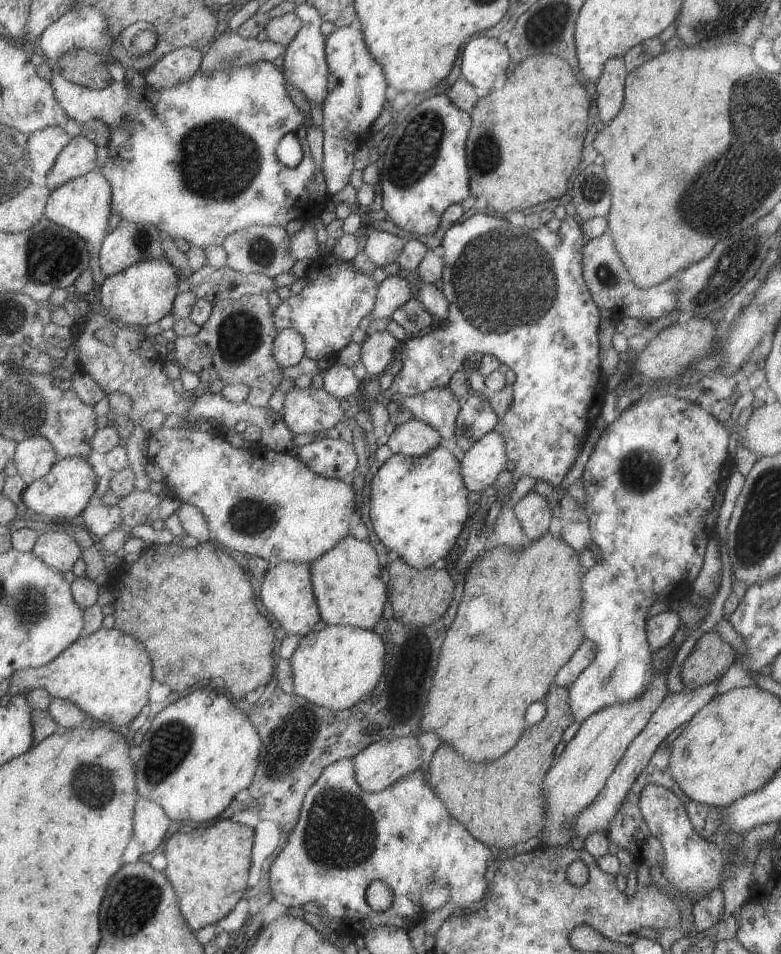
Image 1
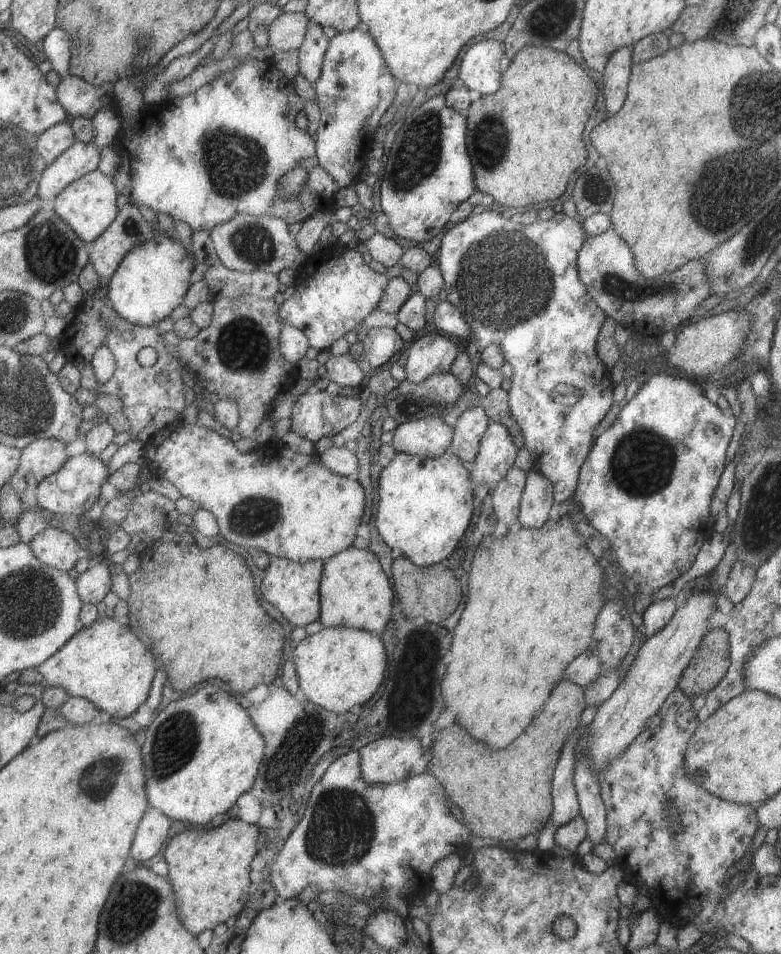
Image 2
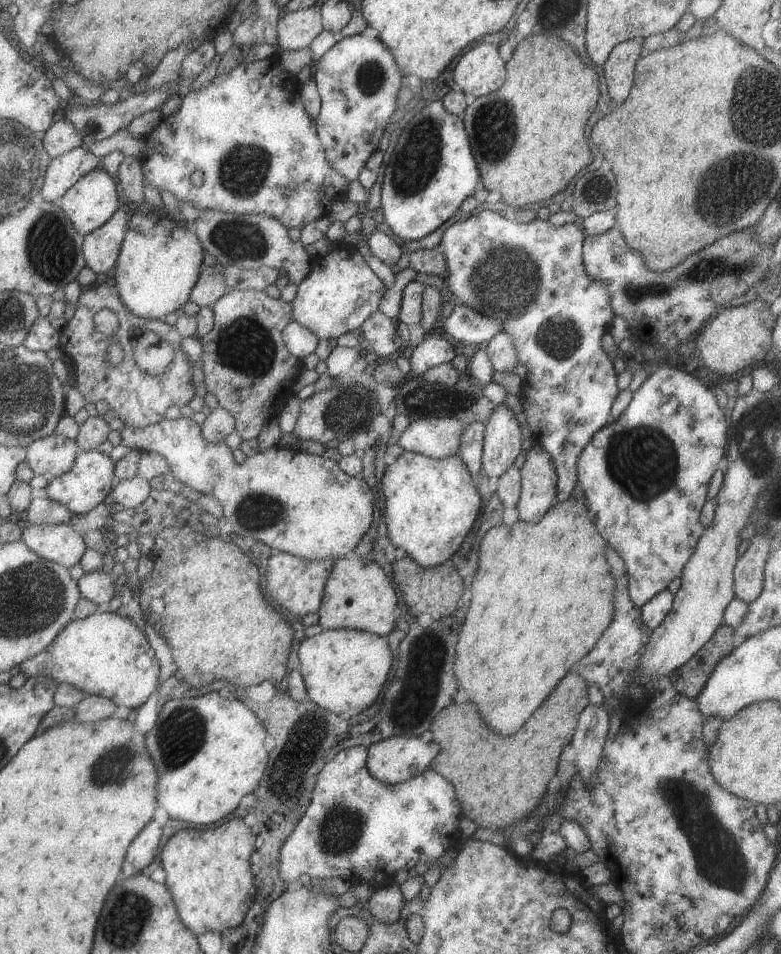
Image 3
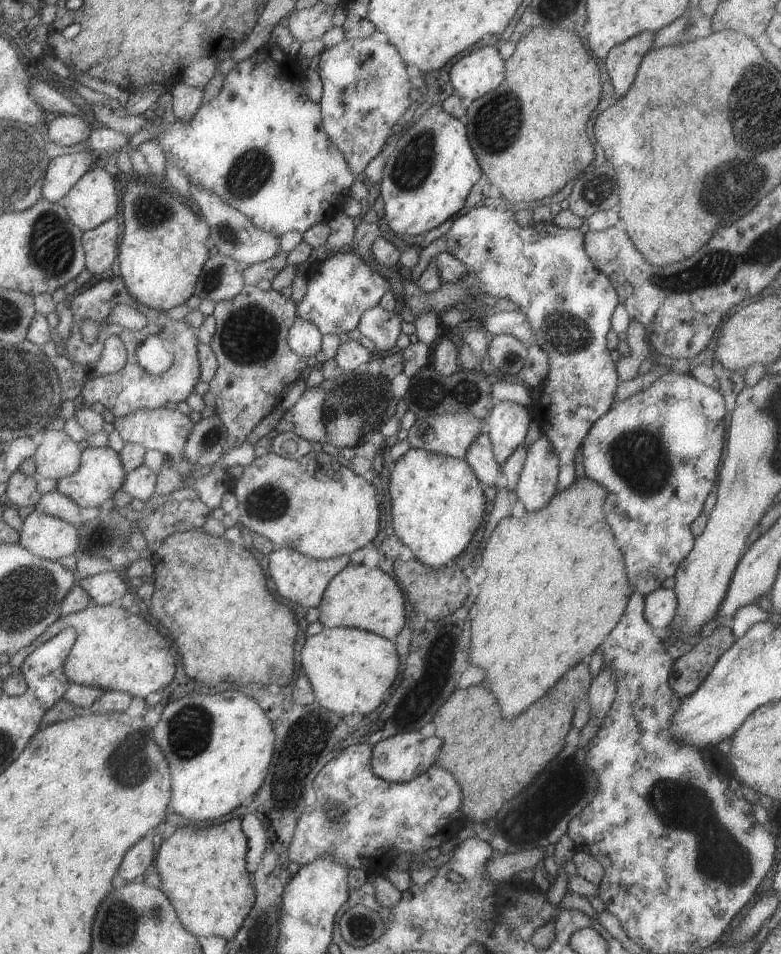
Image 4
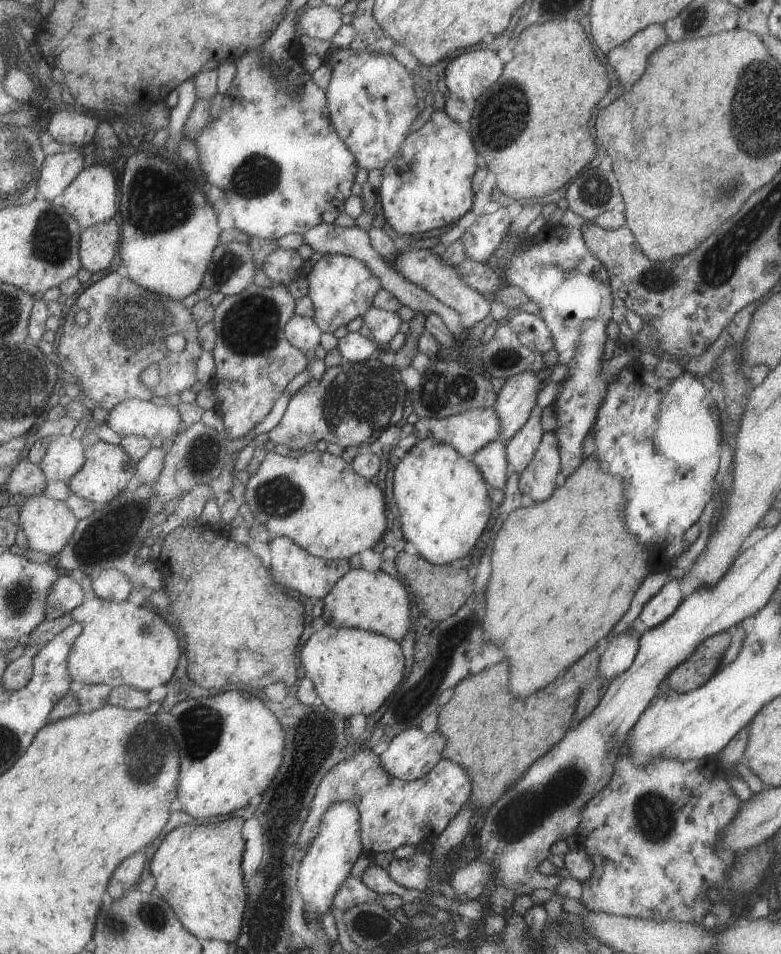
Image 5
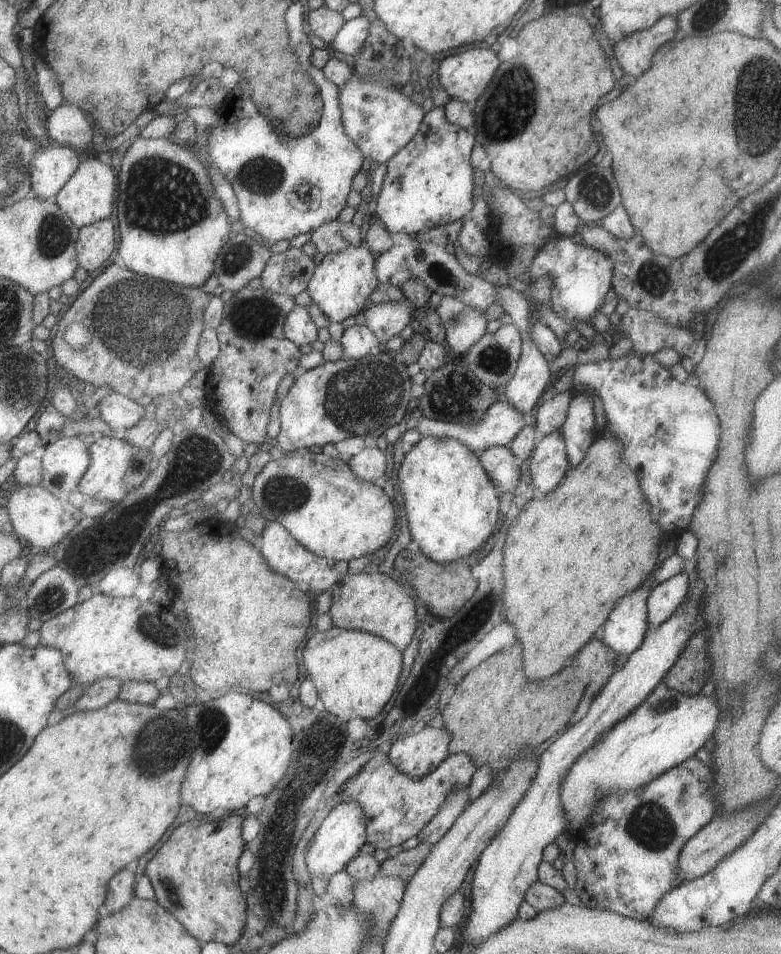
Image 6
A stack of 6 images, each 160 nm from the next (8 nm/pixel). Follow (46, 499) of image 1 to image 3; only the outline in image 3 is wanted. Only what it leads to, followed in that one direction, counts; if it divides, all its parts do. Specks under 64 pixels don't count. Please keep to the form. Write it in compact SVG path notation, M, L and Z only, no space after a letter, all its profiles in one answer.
M98 449L92 451L81 450L76 458L76 465L67 474L50 478L46 487L47 496L53 500L65 503L74 514L81 515L91 512L101 502L107 500L107 496L114 491L118 483L116 478L116 461L111 455L103 454Z

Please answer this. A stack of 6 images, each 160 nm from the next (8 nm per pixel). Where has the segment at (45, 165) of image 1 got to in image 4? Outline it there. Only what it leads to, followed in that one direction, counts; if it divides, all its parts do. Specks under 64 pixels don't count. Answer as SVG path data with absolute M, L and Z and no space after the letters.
M71 114L57 116L48 124L47 129L48 140L59 147L88 142L94 132L85 118Z

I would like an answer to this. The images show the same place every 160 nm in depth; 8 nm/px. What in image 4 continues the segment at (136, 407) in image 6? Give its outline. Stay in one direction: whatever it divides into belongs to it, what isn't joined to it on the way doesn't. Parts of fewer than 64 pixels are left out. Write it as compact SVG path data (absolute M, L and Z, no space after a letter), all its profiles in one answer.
M166 407L155 410L137 410L129 416L117 417L113 424L125 443L143 444L147 450L157 449L175 460L184 458L183 452L196 426L193 420L185 416L183 412L169 410Z

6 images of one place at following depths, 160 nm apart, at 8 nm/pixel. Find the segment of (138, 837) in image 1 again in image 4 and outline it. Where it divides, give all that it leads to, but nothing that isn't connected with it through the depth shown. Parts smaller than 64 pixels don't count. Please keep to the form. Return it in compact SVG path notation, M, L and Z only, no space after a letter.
M150 833L125 855L118 874L127 883L144 880L147 868L155 862L155 845L153 835Z

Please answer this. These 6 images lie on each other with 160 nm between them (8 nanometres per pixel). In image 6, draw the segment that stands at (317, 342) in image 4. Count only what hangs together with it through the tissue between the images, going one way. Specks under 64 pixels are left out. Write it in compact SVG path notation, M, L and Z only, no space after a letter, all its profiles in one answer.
M295 305L286 320L286 335L299 346L319 340L319 327L308 307Z

